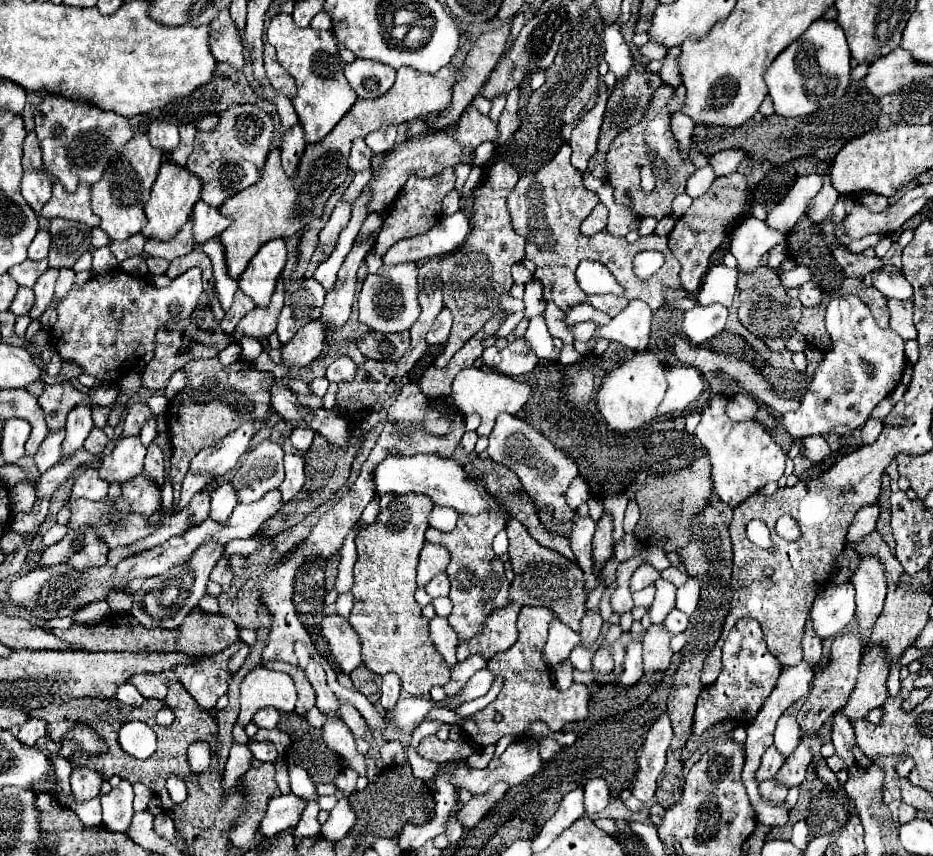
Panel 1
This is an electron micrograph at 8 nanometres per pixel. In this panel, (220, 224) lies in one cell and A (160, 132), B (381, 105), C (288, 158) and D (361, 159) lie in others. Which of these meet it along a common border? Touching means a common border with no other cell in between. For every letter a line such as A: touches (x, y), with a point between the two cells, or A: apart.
A: apart
B: touches (225, 216)
C: apart
D: apart

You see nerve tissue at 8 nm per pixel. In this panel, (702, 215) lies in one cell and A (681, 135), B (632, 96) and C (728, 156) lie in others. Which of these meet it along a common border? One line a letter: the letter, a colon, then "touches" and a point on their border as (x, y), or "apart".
A: apart
B: apart
C: touches (726, 174)

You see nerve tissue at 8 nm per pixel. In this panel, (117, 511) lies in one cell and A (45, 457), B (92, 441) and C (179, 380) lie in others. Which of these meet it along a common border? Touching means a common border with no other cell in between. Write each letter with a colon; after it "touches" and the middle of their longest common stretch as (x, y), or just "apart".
A: apart
B: apart
C: apart

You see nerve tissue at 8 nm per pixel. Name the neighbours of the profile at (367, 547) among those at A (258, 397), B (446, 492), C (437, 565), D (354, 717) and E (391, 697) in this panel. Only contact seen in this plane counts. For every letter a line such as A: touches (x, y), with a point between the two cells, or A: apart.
A: apart
B: touches (418, 493)
C: touches (417, 564)
D: apart
E: touches (397, 676)

